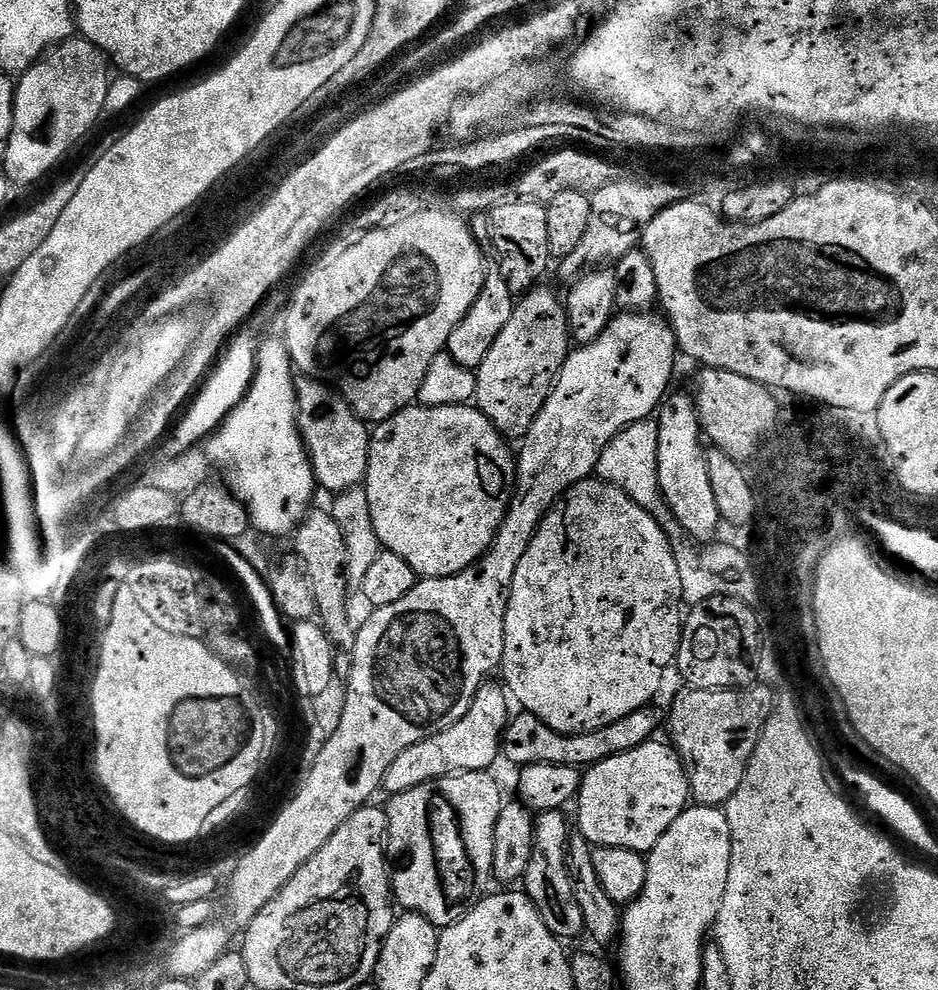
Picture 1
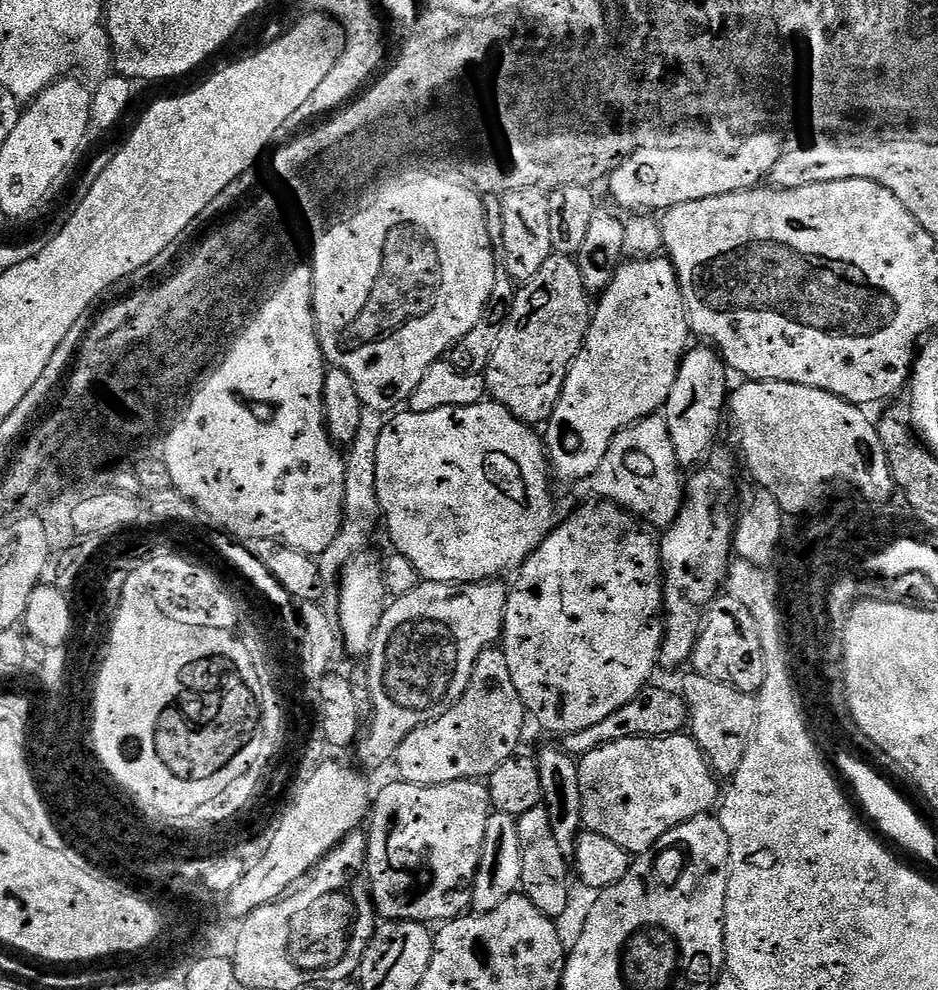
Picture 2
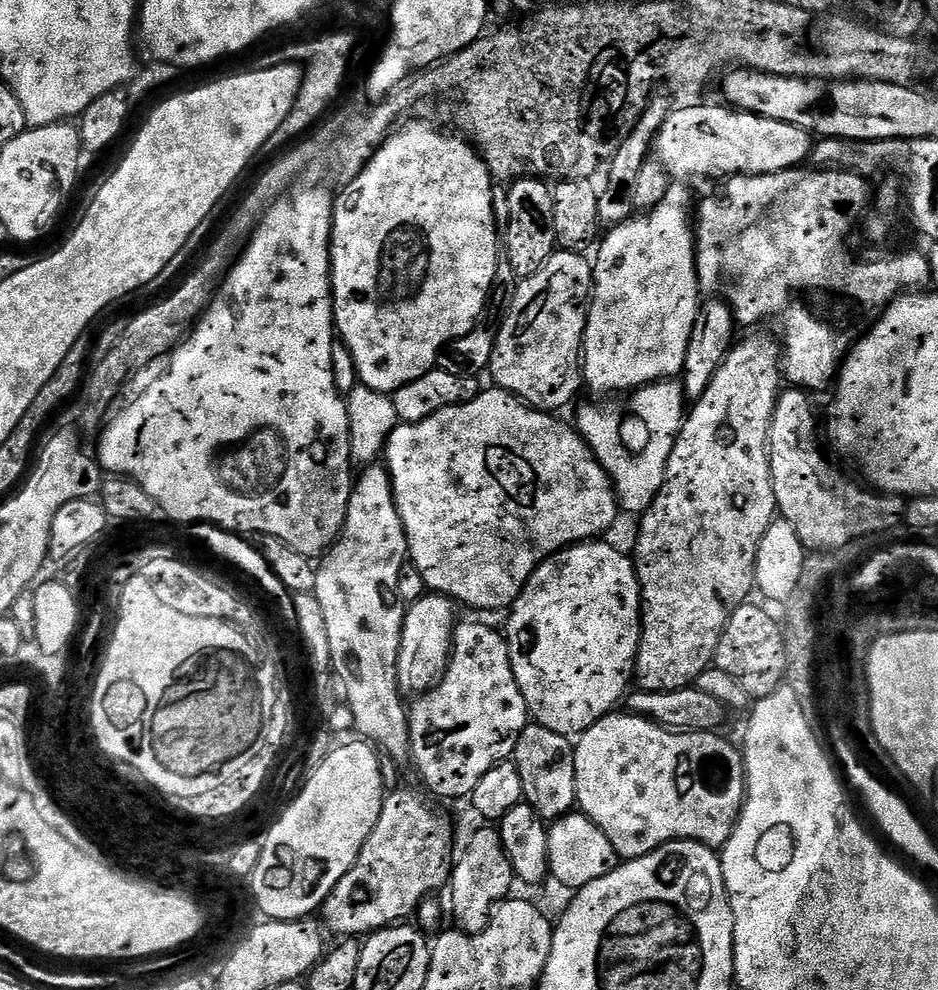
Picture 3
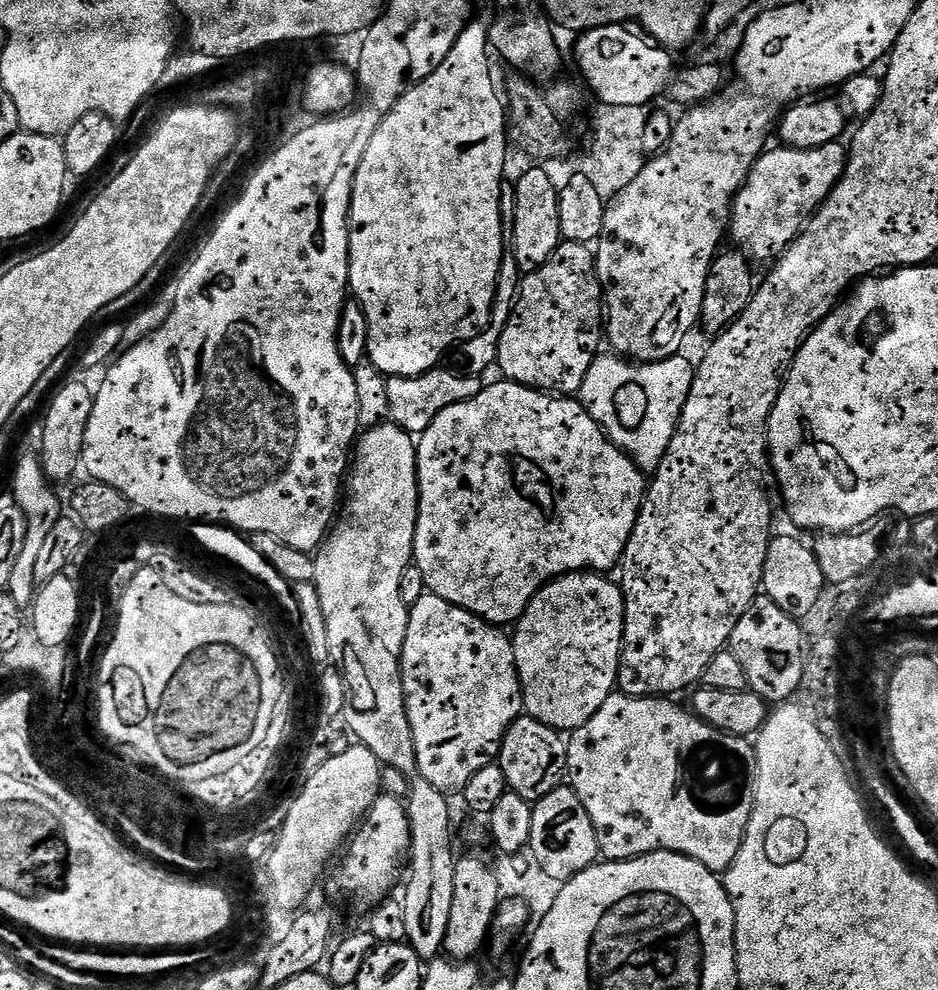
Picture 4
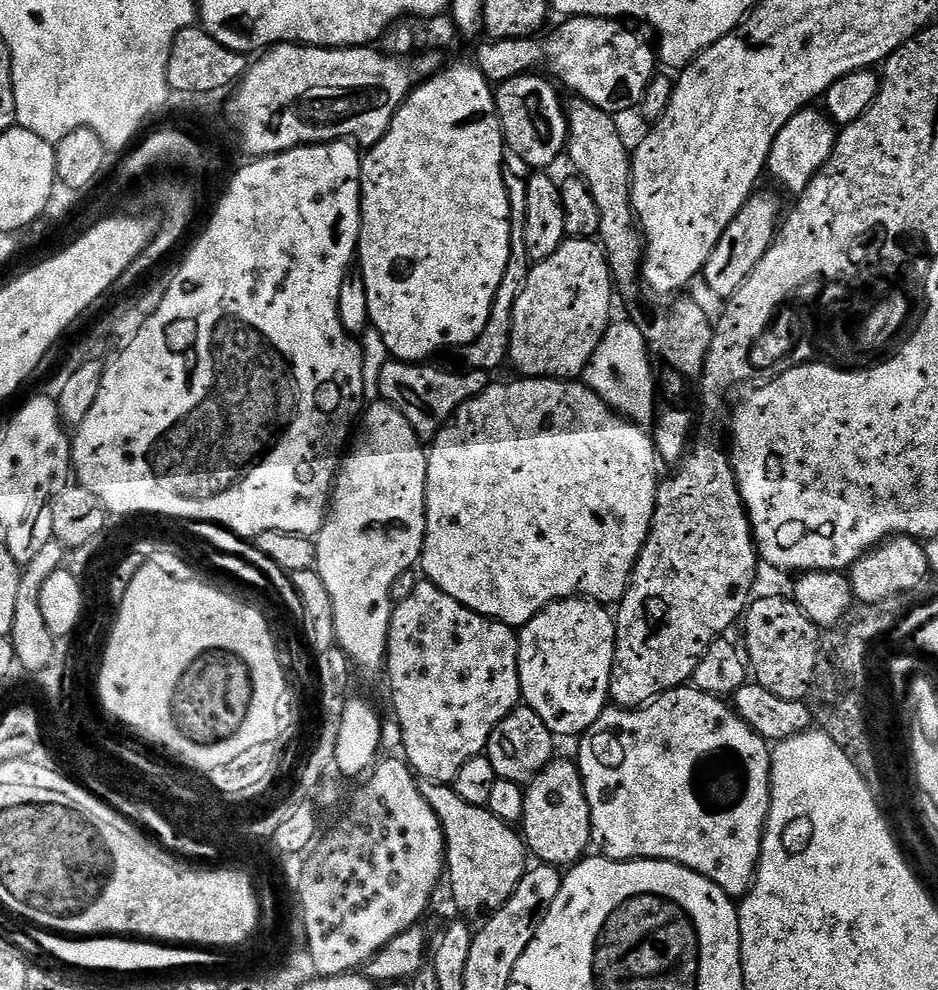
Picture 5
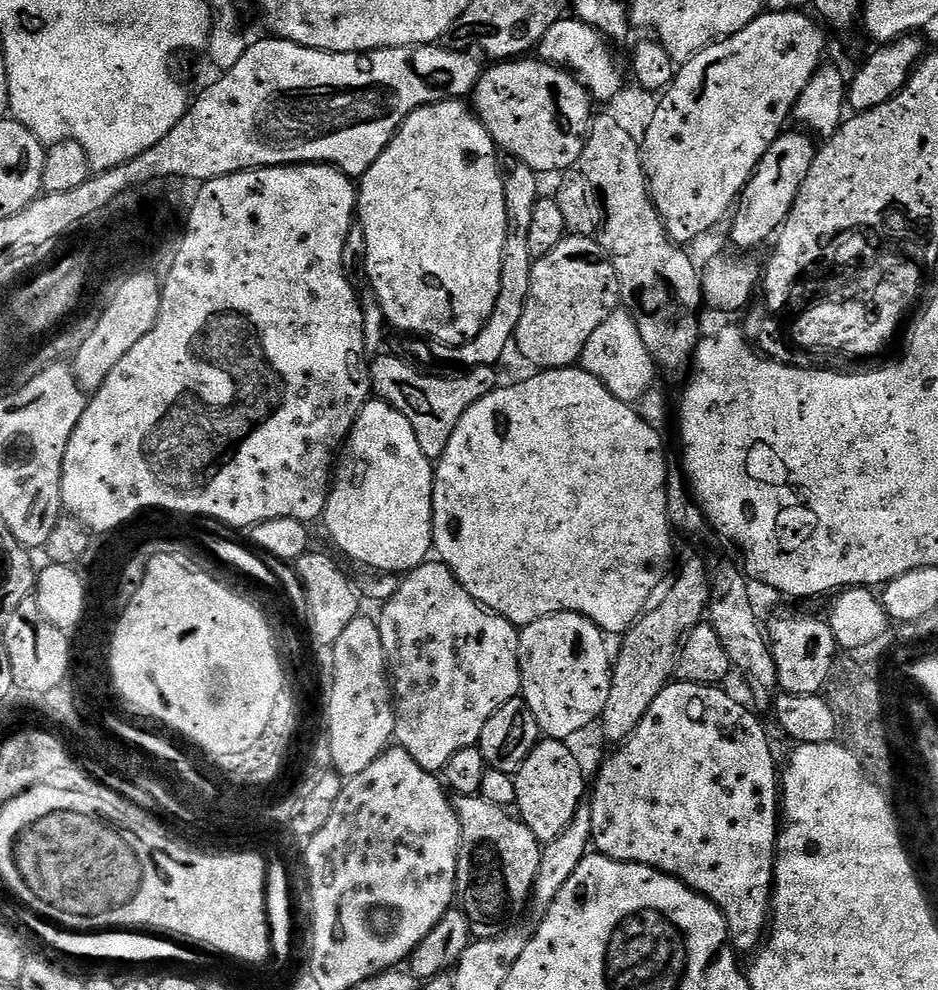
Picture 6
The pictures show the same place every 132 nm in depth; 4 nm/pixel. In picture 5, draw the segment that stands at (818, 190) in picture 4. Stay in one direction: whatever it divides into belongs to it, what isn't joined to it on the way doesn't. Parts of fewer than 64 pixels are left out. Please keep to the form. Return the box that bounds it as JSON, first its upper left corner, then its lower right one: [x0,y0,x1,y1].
[766,106,837,197]

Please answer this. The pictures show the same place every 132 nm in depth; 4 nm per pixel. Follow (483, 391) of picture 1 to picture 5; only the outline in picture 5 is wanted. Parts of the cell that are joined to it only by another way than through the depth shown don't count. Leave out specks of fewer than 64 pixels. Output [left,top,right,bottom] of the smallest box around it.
[508,239,614,380]

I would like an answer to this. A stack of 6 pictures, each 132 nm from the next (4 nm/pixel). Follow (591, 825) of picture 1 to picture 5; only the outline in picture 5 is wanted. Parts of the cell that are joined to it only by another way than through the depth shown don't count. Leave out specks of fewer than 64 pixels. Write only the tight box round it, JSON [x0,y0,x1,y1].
[578,686,772,898]

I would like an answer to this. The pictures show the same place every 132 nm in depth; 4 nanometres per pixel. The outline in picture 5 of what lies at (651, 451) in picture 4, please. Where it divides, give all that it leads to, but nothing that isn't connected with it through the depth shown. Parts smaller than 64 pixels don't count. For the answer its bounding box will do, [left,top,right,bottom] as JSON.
[582,319,658,426]

